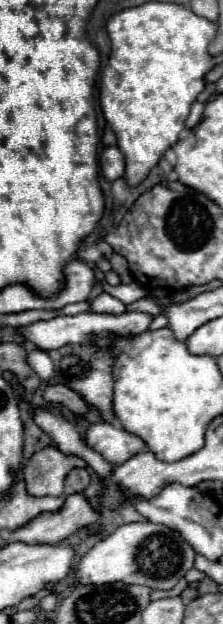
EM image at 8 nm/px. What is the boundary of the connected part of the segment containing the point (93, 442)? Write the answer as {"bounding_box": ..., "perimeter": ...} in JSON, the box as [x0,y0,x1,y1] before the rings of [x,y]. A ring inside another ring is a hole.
{"bounding_box":[85,422,145,464],"perimeter":[[[105,422],[91,424],[85,434],[85,442],[95,452],[99,452],[109,464],[125,462],[145,448],[145,442],[139,436]]]}

